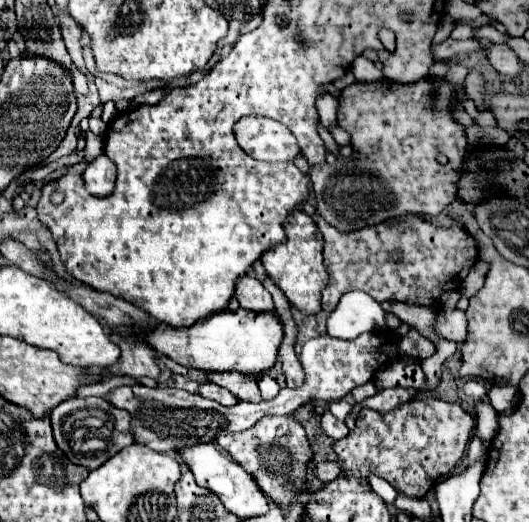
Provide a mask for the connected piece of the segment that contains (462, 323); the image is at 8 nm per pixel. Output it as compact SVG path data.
M456 308L440 310L434 322L434 332L450 342L464 342L466 338L466 314Z

